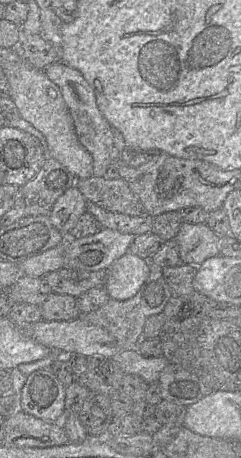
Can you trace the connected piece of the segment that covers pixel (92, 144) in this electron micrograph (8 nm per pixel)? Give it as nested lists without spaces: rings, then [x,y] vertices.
[[[61,61],[52,63],[43,69],[47,77],[61,90],[63,99],[73,119],[74,128],[80,144],[91,154],[93,159],[93,175],[105,177],[105,173],[113,163],[114,140],[112,127],[99,110],[95,93],[82,74]]]

